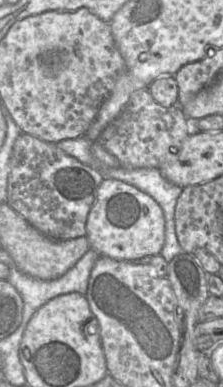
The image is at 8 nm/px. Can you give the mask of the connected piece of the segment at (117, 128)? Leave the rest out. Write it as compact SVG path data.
M147 88L134 91L119 115L102 131L97 141L113 154L125 168L160 168L165 162L173 162L183 141L192 131L191 123L179 105L164 107L157 103Z

